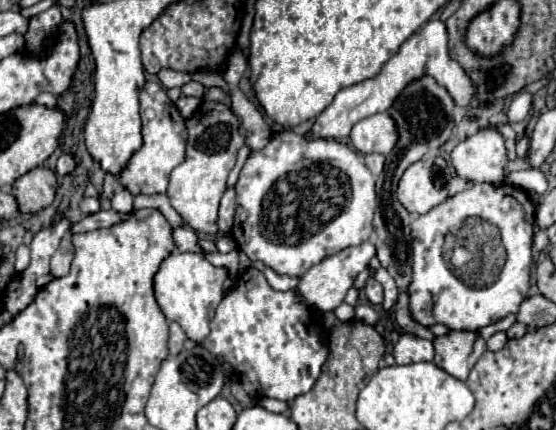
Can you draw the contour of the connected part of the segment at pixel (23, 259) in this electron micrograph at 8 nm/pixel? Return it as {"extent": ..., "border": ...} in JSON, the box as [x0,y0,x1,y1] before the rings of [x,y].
{"extent":[16,244,30,272],"border":[[[20,244],[18,250],[16,250],[16,272],[26,270],[28,264],[30,264],[30,252],[28,252],[28,246],[26,246],[26,244]]]}

